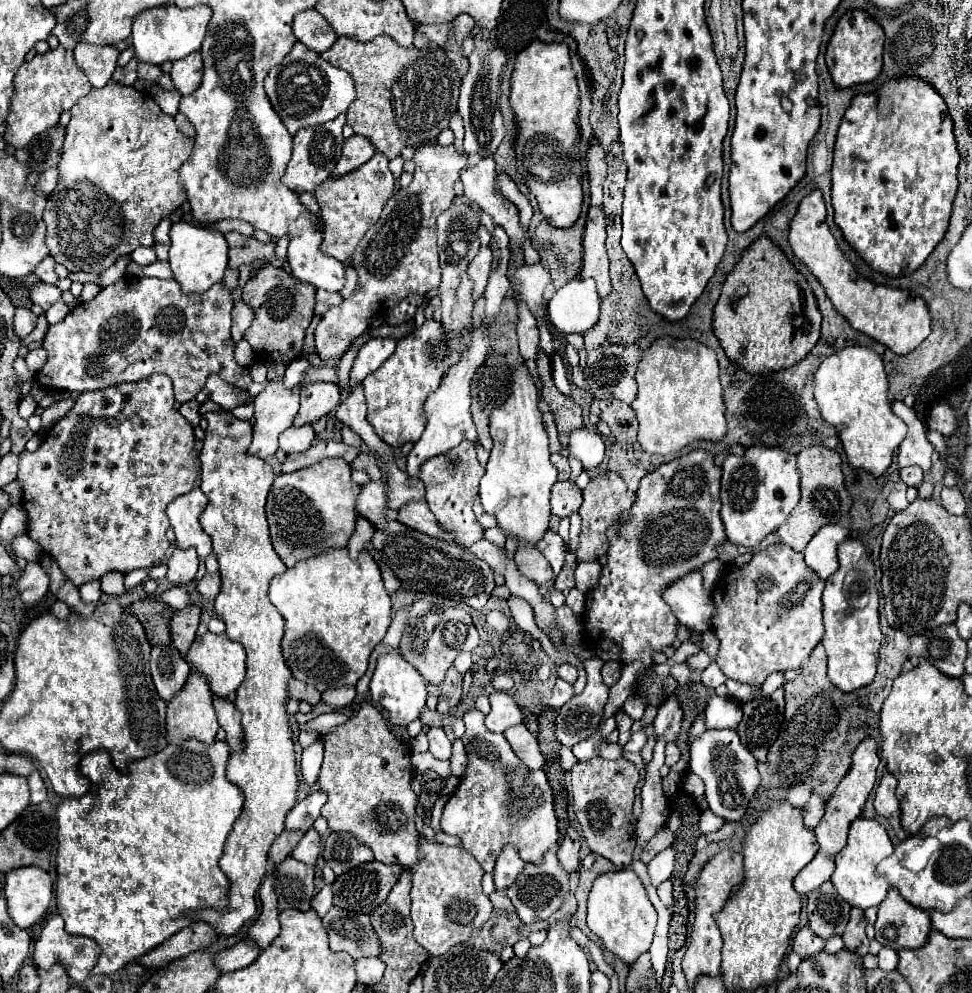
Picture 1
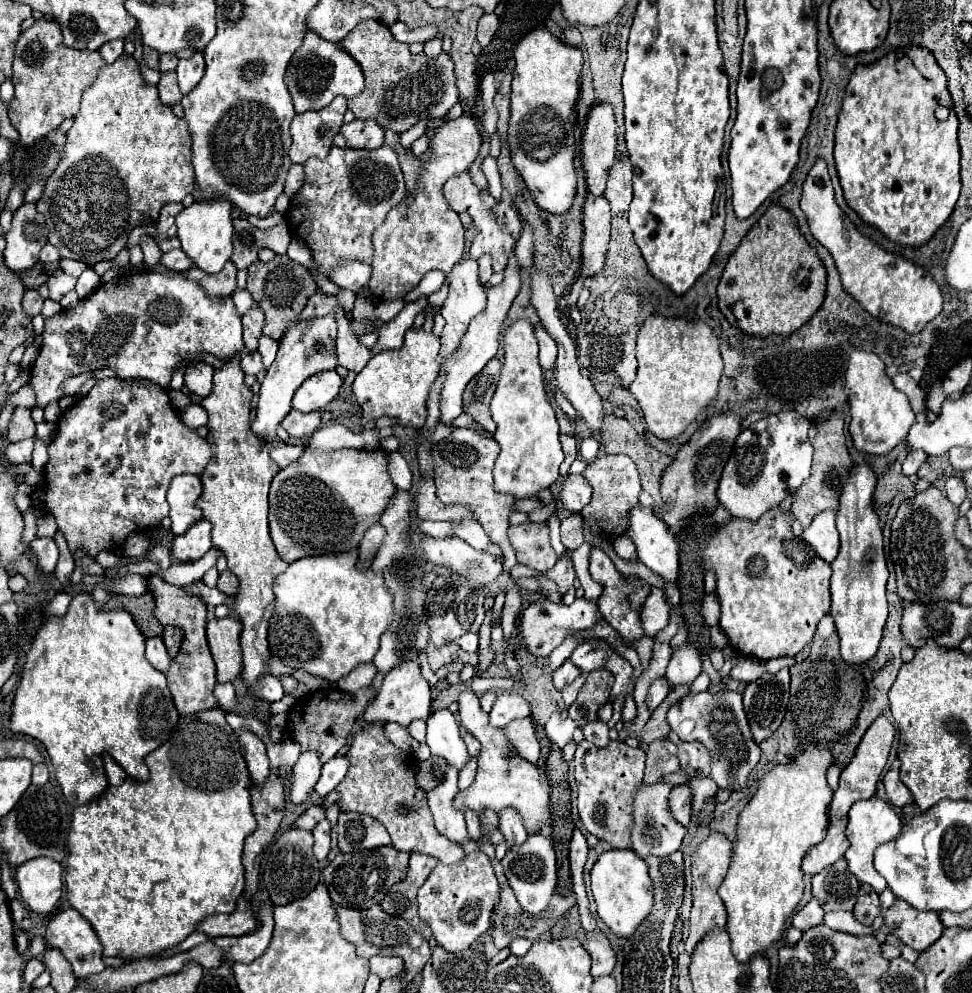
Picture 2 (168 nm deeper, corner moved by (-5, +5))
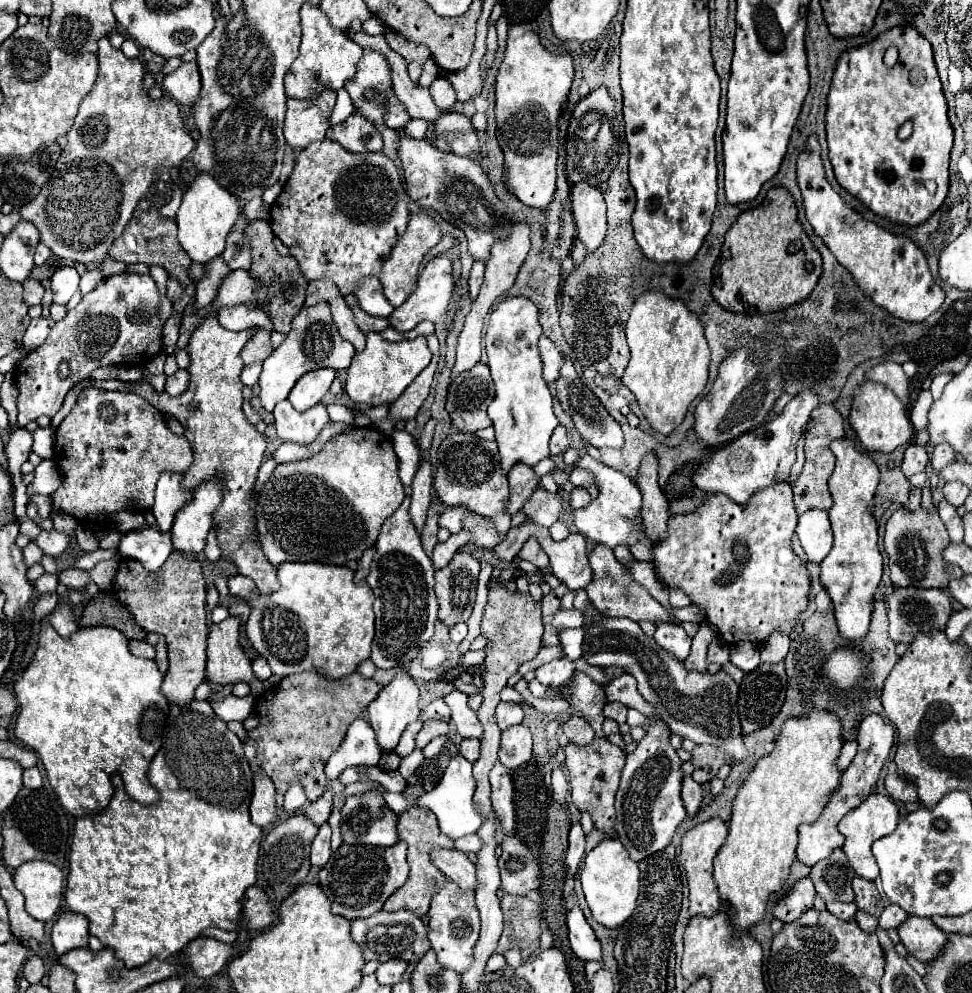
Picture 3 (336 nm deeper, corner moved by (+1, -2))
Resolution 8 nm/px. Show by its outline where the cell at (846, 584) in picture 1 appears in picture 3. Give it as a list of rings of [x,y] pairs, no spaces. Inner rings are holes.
[[[849,439],[833,441],[831,449],[837,457],[835,471],[829,477],[829,491],[833,497],[829,519],[835,543],[821,563],[821,585],[827,589],[833,601],[839,635],[849,643],[857,643],[869,633],[873,599],[883,567],[883,559],[877,549],[877,523],[873,517],[873,495],[879,483],[879,471],[873,459],[857,451]]]

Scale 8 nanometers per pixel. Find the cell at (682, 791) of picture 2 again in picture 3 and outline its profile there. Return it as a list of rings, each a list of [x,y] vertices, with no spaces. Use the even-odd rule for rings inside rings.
[[[683,777],[683,787],[681,787],[681,799],[683,805],[687,809],[687,815],[693,817],[701,805],[703,799],[703,791],[699,785],[695,785],[695,781],[691,777]]]

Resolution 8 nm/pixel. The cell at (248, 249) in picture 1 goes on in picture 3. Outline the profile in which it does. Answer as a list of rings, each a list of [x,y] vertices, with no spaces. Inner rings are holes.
[[[231,231],[227,237],[227,245],[223,251],[223,259],[229,265],[229,269],[249,269],[251,267],[251,245],[247,241],[247,235],[243,231]]]

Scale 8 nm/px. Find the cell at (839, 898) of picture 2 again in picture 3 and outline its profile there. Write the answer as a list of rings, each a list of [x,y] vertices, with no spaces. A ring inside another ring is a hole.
[[[837,849],[825,861],[819,861],[815,867],[811,867],[809,877],[813,879],[817,895],[825,903],[827,901],[851,903],[855,897],[851,889],[851,879],[855,877],[855,871],[849,867],[841,849]]]

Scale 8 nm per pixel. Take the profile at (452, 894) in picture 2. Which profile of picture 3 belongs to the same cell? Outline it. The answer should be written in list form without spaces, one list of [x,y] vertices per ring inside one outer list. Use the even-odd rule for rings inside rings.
[[[451,881],[439,885],[431,899],[427,937],[431,941],[431,949],[437,953],[437,961],[441,963],[441,967],[453,969],[459,975],[465,973],[473,963],[473,947],[479,939],[479,909],[475,905],[475,891],[463,893],[459,885]]]

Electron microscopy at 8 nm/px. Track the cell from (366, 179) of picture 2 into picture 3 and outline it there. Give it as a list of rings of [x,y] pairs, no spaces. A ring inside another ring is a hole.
[[[329,139],[317,141],[297,155],[295,169],[271,209],[273,233],[297,259],[303,277],[307,281],[331,279],[343,295],[353,293],[361,277],[381,273],[381,265],[409,221],[407,193],[395,163],[385,153],[351,153]]]

